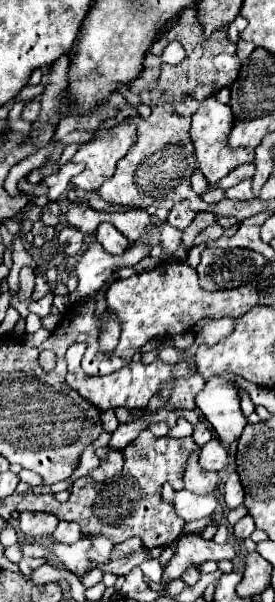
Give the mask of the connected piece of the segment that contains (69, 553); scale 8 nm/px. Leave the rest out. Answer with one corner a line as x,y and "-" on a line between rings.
80,538
76,544
66,546
66,544
52,544
52,550
56,552
56,556
62,560
62,564
76,576
84,576
90,568
90,560
88,560
88,550
90,550
90,540
88,538

